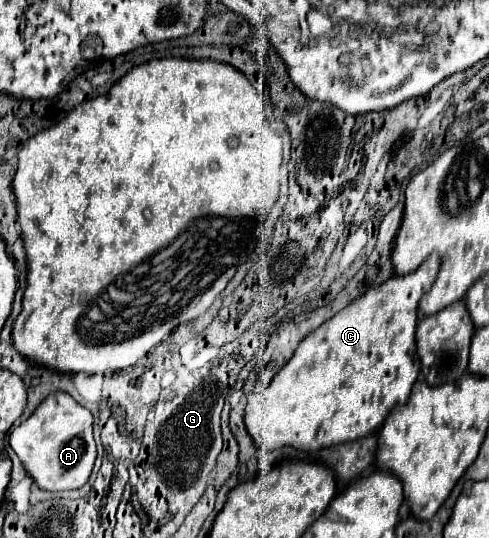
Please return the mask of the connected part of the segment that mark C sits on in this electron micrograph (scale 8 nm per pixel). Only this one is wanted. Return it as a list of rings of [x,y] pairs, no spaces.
[[[431,254],[417,270],[405,274],[405,276],[393,276],[389,278],[387,282],[379,284],[379,286],[371,286],[371,290],[367,290],[363,296],[355,298],[347,308],[343,308],[341,312],[337,312],[331,320],[327,320],[325,324],[321,324],[317,330],[313,330],[301,344],[299,348],[295,350],[295,354],[291,356],[291,360],[275,374],[273,382],[257,392],[253,398],[249,398],[247,406],[245,406],[245,426],[247,426],[247,432],[253,436],[255,440],[255,446],[261,450],[261,452],[269,452],[269,450],[279,450],[283,446],[293,446],[297,450],[309,450],[309,452],[315,452],[315,450],[321,450],[321,448],[329,448],[329,446],[335,446],[335,444],[343,444],[343,442],[351,442],[355,438],[363,438],[367,434],[373,434],[381,428],[385,416],[399,404],[407,402],[409,394],[411,394],[411,386],[417,382],[419,378],[419,356],[415,352],[415,326],[419,322],[419,312],[417,312],[417,304],[421,300],[421,296],[433,286],[435,278],[437,278],[437,272],[439,272],[439,256],[437,254]]]

